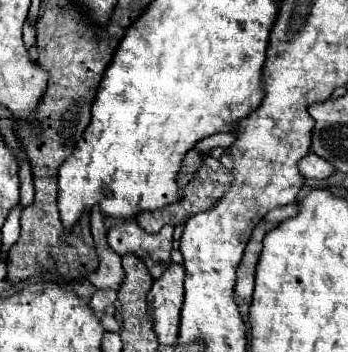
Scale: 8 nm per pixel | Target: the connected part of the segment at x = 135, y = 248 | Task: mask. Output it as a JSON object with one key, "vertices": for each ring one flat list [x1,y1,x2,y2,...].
{"vertices":[[123,221,109,229,109,245,119,255,135,253,141,257,149,273,157,279,171,265,173,225,165,225,159,233,145,233,135,221]]}

